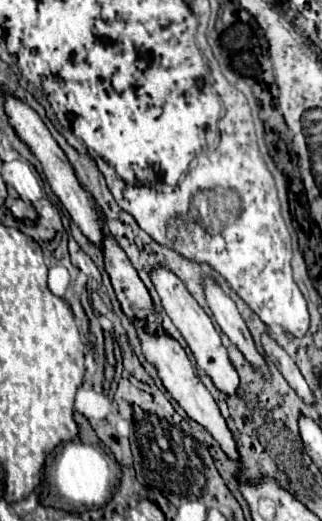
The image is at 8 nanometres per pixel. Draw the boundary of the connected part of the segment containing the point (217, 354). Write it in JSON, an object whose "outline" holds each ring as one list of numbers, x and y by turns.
{"outline":[[155,266,149,276,151,276,151,282,153,282,153,286,155,286,159,298,161,298,163,310,167,312,167,316,173,320,173,324,177,326,177,330,181,332,181,336,183,336,185,342,189,344,189,348,191,348,191,352,193,352,193,356,195,356,195,360,197,360,197,366,199,366,207,376,213,378,213,384,215,384,221,392,225,392,225,394,235,392,235,388,239,386,239,374,235,372,235,368,233,368,233,364,231,364,231,360,229,360,229,356,227,356,225,346,221,344,221,338,219,338,219,334,217,334,217,330,215,330,211,318,203,312,203,308,201,308,201,306,197,304,197,300,189,294,189,290,185,288,185,284,183,284,171,270,167,270,165,266]]}

